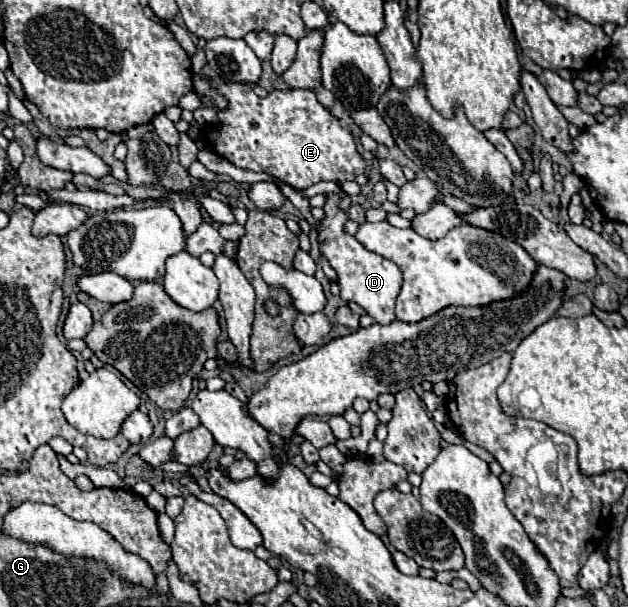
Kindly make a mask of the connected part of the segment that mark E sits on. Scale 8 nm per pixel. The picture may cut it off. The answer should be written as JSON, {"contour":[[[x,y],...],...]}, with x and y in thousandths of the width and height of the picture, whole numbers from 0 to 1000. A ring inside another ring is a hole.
{"contour":[[[323,125],[352,158],[361,161],[361,178],[342,178],[339,165],[333,158],[317,158],[320,175],[323,178],[336,178],[349,201],[339,208],[326,211],[326,227],[323,234],[352,260],[358,260],[361,267],[368,267],[371,273],[384,277],[384,280],[400,280],[400,283],[425,283],[438,293],[444,293],[447,300],[473,310],[473,313],[486,313],[495,303],[505,303],[511,297],[559,297],[568,303],[581,303],[584,290],[581,290],[581,267],[568,250],[562,221],[546,211],[540,204],[540,198],[521,181],[514,178],[498,148],[435,148],[425,155],[425,161],[412,161],[403,145],[396,138],[371,138],[371,135],[355,135],[355,132],[342,132],[333,125]]]}

